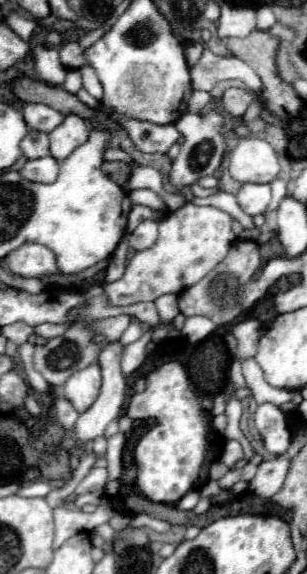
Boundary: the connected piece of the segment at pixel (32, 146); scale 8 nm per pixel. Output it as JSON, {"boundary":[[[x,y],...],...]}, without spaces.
{"boundary":[[[29,131],[25,139],[21,141],[21,151],[27,159],[39,159],[49,155],[49,135],[47,133],[37,133]]]}

